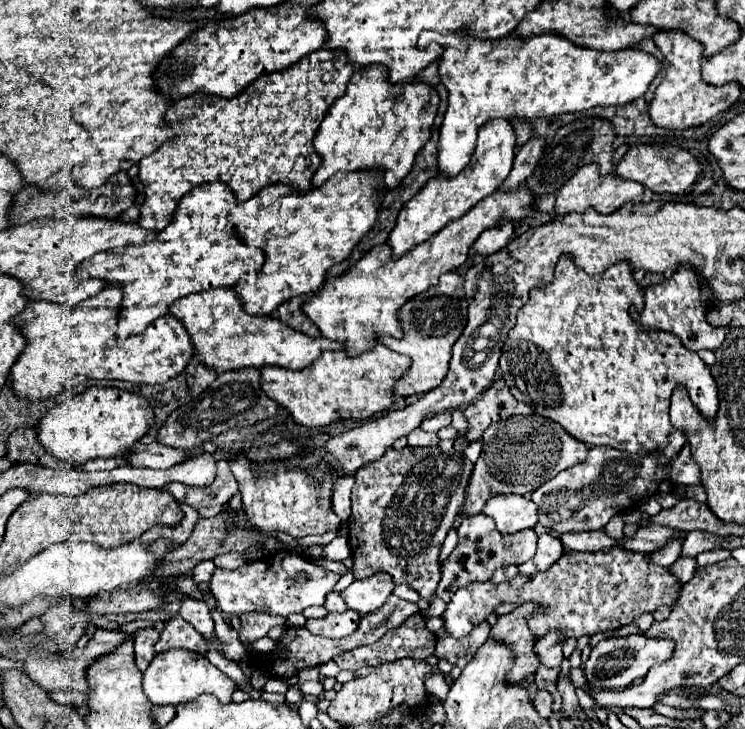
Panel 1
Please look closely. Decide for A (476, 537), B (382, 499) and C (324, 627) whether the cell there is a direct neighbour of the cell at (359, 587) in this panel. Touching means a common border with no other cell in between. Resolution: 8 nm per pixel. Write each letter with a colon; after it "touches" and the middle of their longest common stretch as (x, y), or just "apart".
A: apart
B: touches (378, 571)
C: touches (355, 609)

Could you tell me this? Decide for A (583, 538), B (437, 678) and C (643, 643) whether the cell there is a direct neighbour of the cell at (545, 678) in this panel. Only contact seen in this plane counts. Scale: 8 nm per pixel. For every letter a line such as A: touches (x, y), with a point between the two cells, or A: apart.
A: apart
B: apart
C: apart

